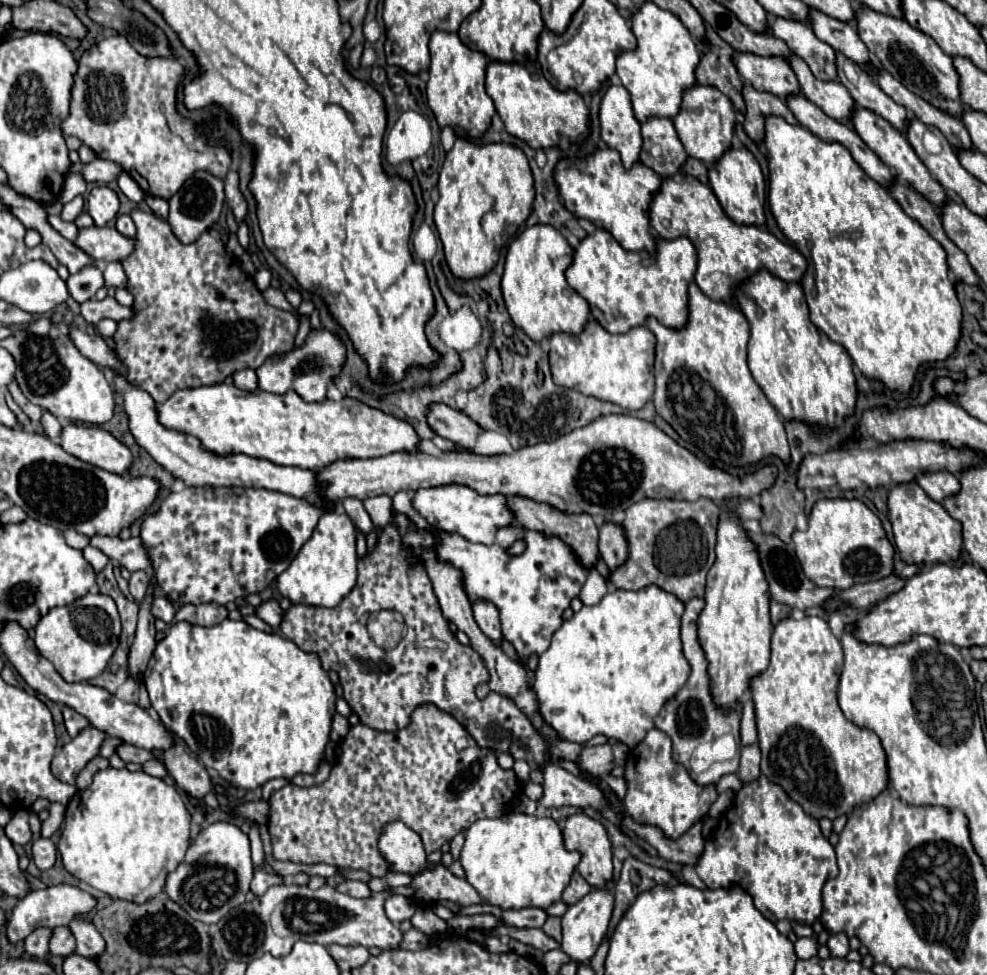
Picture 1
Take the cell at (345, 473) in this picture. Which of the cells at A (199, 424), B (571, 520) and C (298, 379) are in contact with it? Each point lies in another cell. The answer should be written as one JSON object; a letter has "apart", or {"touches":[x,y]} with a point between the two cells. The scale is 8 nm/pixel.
{"A":{"touches":[367,458]},"B":{"touches":[554,506]},"C":"apart"}

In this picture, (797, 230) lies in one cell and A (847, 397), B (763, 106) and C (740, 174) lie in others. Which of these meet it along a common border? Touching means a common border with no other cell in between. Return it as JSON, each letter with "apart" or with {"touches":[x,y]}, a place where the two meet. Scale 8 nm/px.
{"A":{"touches":[821,329]},"B":{"touches":[777,116]},"C":{"touches":[766,194]}}

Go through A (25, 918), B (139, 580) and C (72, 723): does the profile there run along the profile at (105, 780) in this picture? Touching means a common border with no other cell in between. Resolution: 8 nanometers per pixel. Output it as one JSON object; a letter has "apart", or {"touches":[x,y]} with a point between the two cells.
{"A":{"touches":[89,888]},"B":"apart","C":"apart"}

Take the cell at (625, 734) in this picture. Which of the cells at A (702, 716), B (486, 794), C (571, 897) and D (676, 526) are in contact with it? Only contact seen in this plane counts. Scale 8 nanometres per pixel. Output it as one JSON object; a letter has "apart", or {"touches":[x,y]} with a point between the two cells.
{"A":{"touches":[687,662]},"B":"apart","C":"apart","D":{"touches":[652,584]}}

